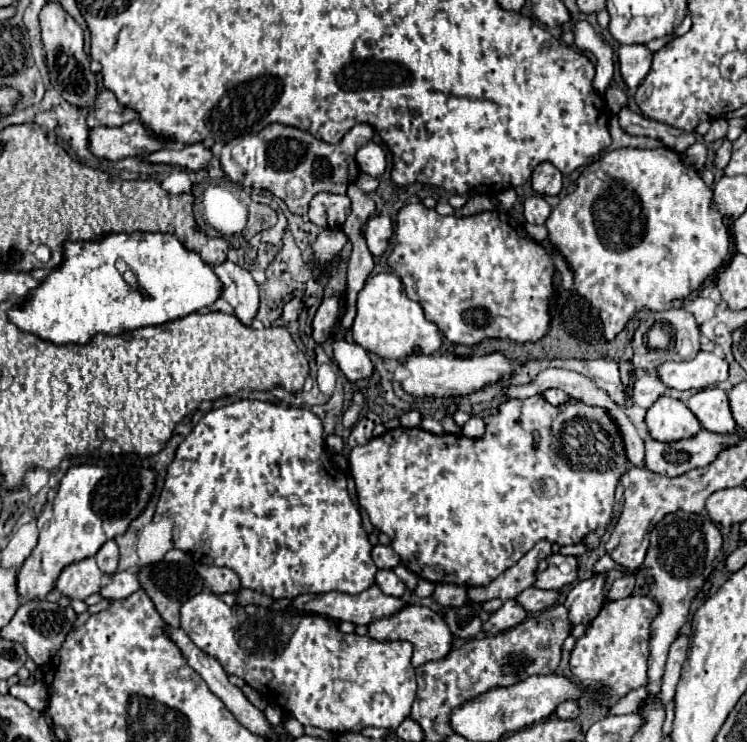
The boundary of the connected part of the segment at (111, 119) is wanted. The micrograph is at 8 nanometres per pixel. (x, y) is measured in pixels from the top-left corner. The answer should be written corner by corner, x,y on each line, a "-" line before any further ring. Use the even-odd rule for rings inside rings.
102,90
98,94
98,106
94,106
94,110
90,110
92,116
96,116
100,120
100,124
116,128
116,126
124,126
132,120
138,120
138,112
122,106
116,96
110,90

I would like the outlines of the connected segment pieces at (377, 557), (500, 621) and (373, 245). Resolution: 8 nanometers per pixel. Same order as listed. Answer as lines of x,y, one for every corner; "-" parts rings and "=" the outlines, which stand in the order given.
382,544
372,548
372,560
378,568
396,568
396,566
400,566
398,554
390,546
382,546
=
506,600
504,606
500,610
492,612
490,618
482,624
482,632
500,634
500,632
504,632
508,628
514,628
524,618
526,618
526,612
522,610
522,606
518,606
514,600
=
388,214
372,216
364,228
364,238
366,238
368,250
374,256
382,256
390,244
392,234
394,234
394,220

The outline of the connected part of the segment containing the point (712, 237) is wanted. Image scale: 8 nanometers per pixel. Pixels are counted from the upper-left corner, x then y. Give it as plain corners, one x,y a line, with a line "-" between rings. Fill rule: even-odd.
666,146
654,148
654,150
634,150
634,148
620,148
620,150
612,150
606,152
600,160
592,162
590,166
586,166
578,178
576,190
570,192
566,198
560,200
560,204
552,210
552,214
546,220
546,228
548,228
548,238
554,244
554,248
566,258
566,262
570,264
572,272
574,272
574,284
576,290
600,312
602,324
604,324
604,338
606,340
614,340
614,336
618,332
624,330
626,322
634,316
634,312
648,308
648,310
666,310
670,306
672,300
684,300
692,290
696,290
716,268
722,266
728,248
730,248
730,240
728,240
728,230
722,224
722,214
716,210
714,206
714,198
712,198
712,190
702,182
698,170
694,166
688,166
682,162
680,154
676,150
670,150
-
632,200
636,200
638,208
632,206

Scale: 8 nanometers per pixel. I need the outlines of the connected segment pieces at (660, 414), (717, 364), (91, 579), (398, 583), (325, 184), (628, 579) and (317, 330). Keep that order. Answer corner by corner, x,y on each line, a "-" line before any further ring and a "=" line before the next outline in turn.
660,396
646,412
646,426
654,440
676,442
694,436
702,426
690,408
674,398
=
698,352
694,360
688,362
664,362
656,368
658,378
664,382
664,386
674,390
704,390
710,386
716,386
718,382
728,378
728,364
724,358
718,358
712,352
=
84,558
62,570
62,574
56,580
56,588
68,598
84,600
100,590
100,582
102,582
102,572
98,570
96,560
=
378,570
376,574
376,582
378,582
378,588
388,594
388,596
394,596
394,598
400,598
406,590
404,582
392,572
392,570
=
270,124
258,134
246,134
230,140
220,154
220,164
230,180
248,188
270,190
276,198
286,202
292,214
306,214
310,200
318,192
346,194
348,184
358,178
354,154
360,146
370,142
372,136
374,128
370,124
358,124
338,144
328,144
306,130
=
622,576
620,580
614,582
614,586
608,590
608,600
620,600
632,594
636,584
636,576
=
338,296
324,298
316,316
314,316
314,320
312,320
312,336
318,344
324,342
332,334
334,324
340,316
342,316
342,310
338,306

